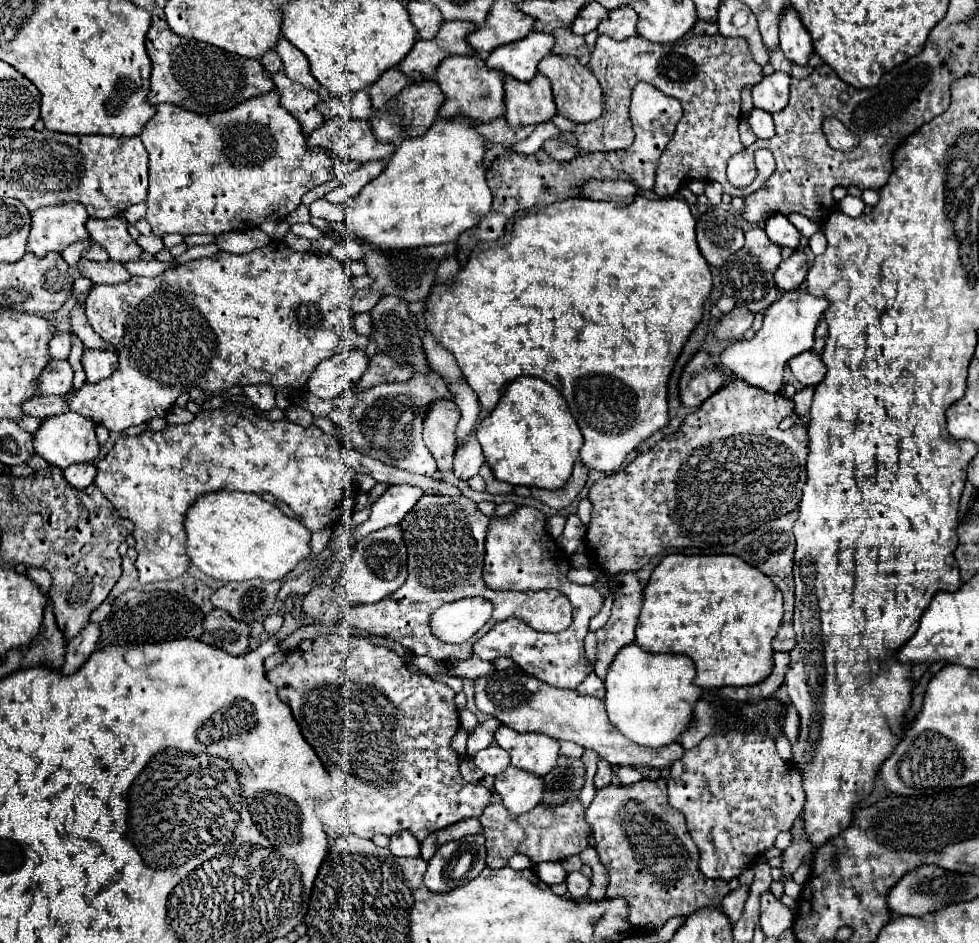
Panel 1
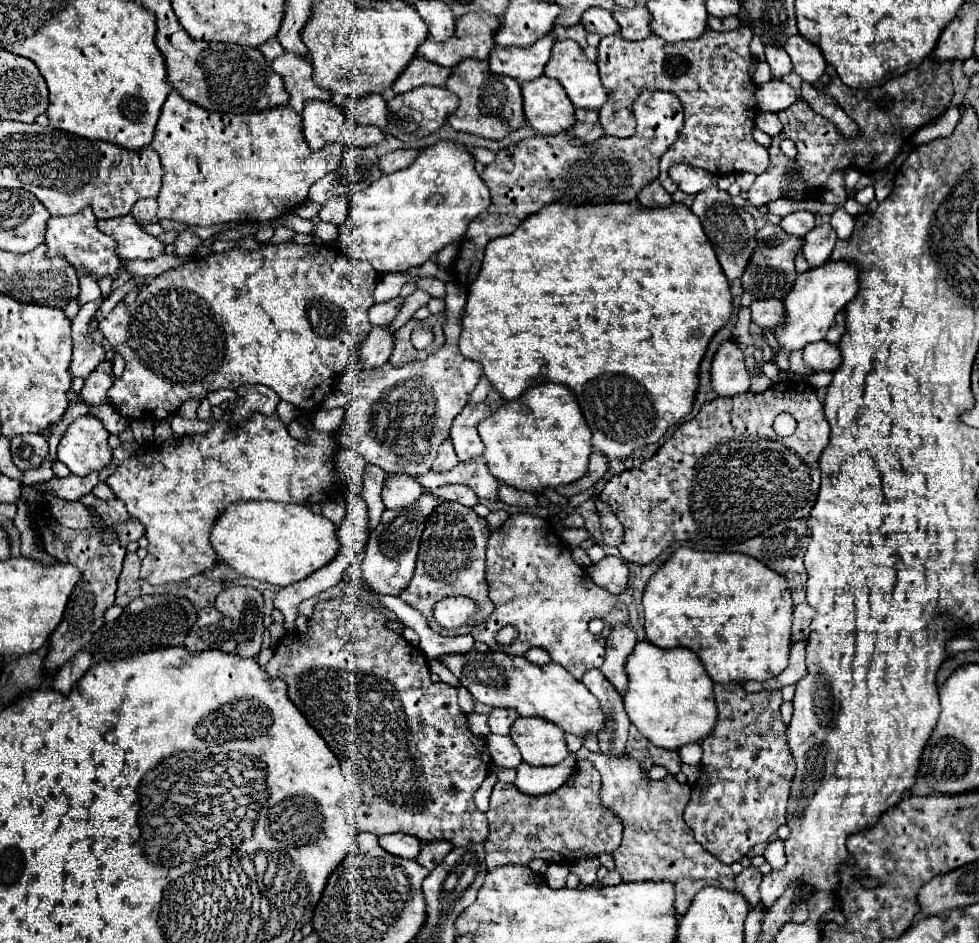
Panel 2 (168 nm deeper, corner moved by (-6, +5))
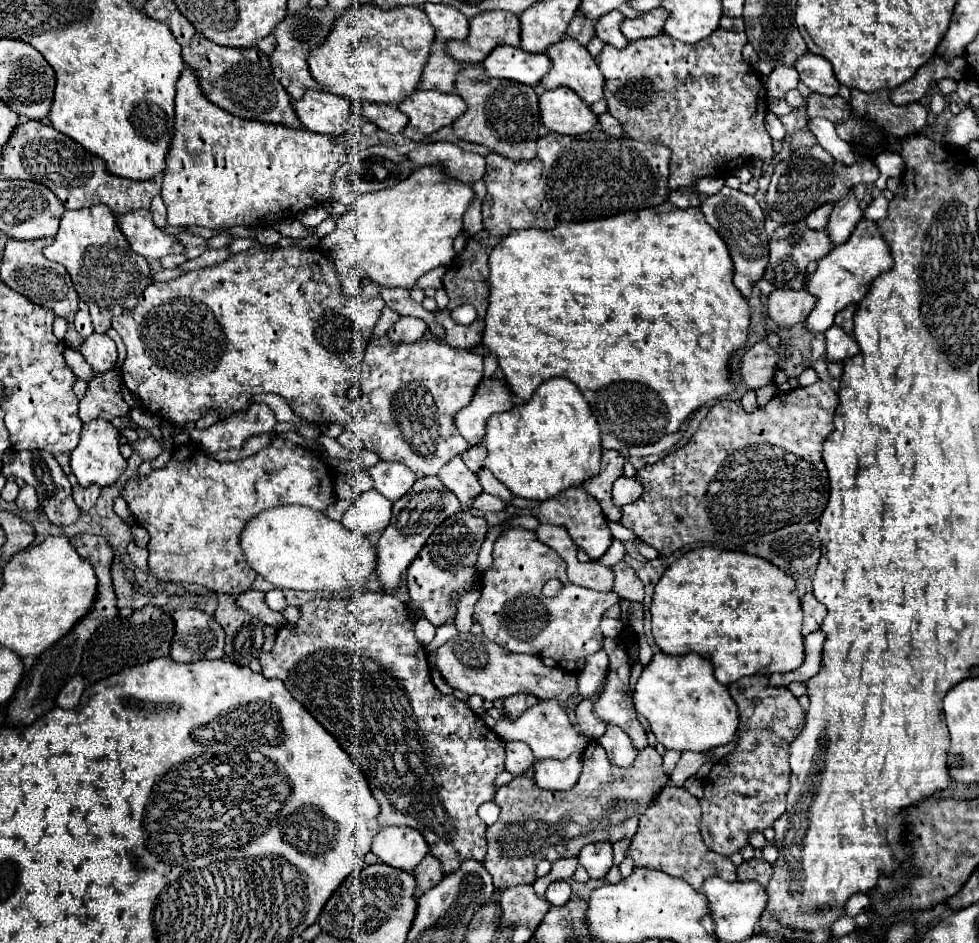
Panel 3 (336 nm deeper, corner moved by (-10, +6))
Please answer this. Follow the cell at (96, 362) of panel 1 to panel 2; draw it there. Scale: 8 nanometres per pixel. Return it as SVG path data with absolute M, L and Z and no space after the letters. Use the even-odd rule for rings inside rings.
M102 362L84 382L84 388L80 392L80 398L86 406L100 406L100 404L108 404L108 388L114 382L114 374L112 374L112 364L110 362Z

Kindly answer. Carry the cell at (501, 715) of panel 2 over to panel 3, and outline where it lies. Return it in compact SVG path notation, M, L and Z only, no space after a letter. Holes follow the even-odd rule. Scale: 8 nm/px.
M516 693L512 697L504 699L504 717L506 719L518 719L526 709L530 709L538 699L534 695L526 695L526 693Z

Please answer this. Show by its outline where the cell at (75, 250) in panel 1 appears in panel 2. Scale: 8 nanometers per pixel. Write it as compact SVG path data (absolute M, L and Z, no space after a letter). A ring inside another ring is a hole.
M78 274L78 278L80 278L80 294L78 294L80 304L100 298L100 288L96 282L92 282L92 278L84 278L84 274Z

